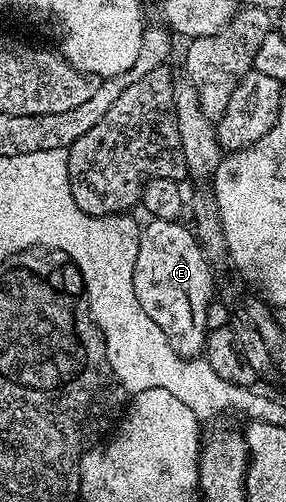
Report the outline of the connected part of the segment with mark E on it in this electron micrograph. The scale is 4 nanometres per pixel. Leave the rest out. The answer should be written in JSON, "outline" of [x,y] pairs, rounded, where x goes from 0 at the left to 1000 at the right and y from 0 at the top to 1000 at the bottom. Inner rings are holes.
{"outline":[[[517,438],[497,450],[479,492],[479,524],[465,524],[465,572],[479,580],[479,604],[577,659],[577,675],[591,675],[591,691],[636,711],[692,713],[724,685],[731,653],[724,622],[759,576],[759,560],[738,554],[745,530],[717,516],[678,464],[650,446],[626,440]]]}

